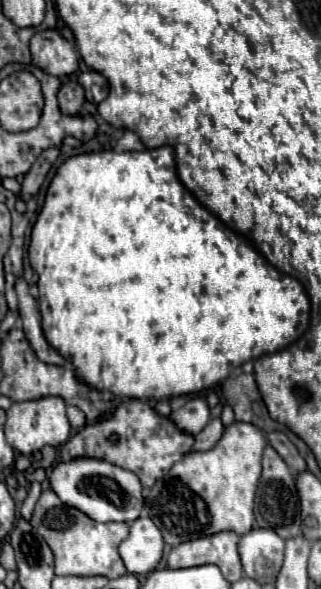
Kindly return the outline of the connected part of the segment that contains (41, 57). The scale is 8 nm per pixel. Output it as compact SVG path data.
M45 29L31 37L31 57L33 65L55 77L69 77L79 69L75 49L55 29Z

